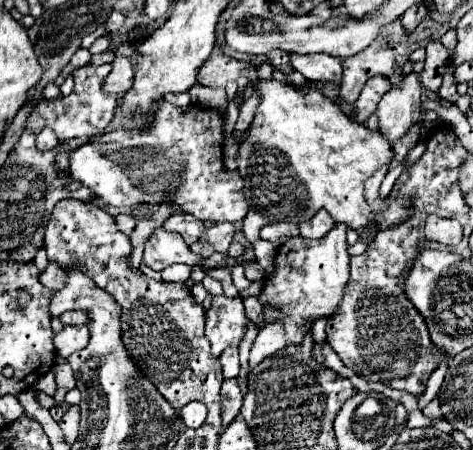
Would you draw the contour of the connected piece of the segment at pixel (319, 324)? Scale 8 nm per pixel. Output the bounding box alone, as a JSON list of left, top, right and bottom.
[313,317,327,363]

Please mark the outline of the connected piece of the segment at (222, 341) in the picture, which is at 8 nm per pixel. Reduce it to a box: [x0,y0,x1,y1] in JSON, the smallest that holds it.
[205,297,247,357]

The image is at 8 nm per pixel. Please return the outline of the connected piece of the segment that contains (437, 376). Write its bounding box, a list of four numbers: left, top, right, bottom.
[418,359,449,409]

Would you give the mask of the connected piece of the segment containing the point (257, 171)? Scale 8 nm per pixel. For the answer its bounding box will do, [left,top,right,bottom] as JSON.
[197,55,411,269]

